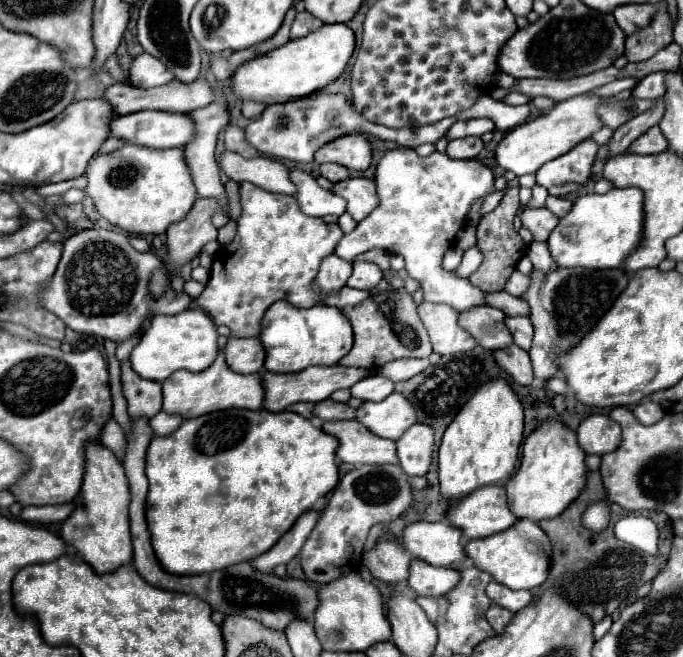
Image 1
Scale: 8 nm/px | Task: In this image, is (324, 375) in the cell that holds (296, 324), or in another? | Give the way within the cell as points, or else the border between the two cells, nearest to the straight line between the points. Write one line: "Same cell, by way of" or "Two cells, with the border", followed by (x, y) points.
Two cells, with the border (267, 371), (276, 374), (298, 373), (302, 370), (305, 370), (306, 368), (309, 368), (310, 366), (333, 366), (340, 363)

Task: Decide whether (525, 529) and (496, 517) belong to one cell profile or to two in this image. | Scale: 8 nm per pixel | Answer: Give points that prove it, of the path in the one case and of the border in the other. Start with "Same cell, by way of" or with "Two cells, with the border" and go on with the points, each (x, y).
Two cells, with the border (467, 541), (487, 538), (498, 532), (504, 532), (504, 530), (511, 528), (521, 519)

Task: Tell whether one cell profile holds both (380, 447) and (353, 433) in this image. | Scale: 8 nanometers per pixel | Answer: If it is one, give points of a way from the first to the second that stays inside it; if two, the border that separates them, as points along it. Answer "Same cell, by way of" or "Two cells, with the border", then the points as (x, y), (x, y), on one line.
Same cell, by way of (367, 446)

